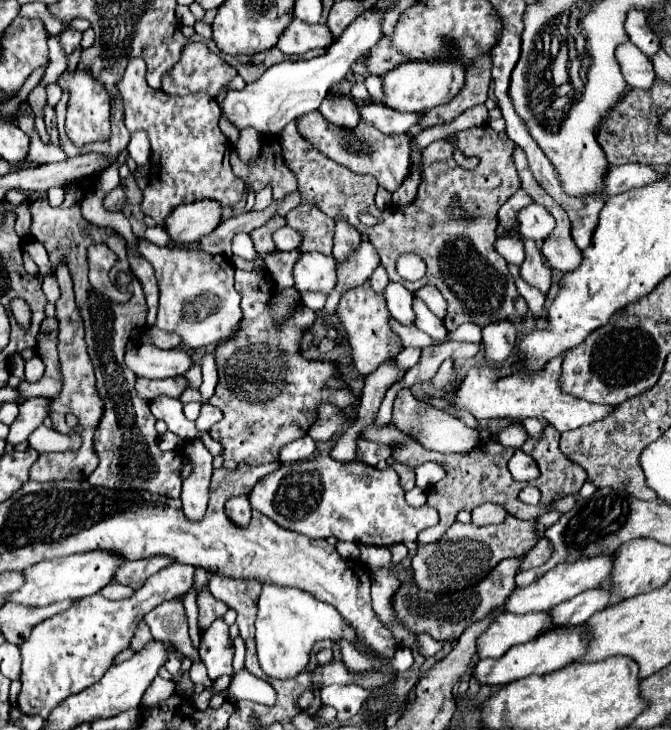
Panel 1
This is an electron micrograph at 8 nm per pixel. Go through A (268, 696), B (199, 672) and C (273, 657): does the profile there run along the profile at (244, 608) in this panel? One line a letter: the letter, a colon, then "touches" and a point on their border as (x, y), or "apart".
A: touches (253, 674)
B: apart
C: touches (255, 634)

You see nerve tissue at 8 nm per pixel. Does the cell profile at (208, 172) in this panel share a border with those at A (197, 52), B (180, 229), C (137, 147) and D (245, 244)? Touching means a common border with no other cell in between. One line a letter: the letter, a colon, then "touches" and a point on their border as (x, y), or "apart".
A: touches (187, 94)
B: touches (191, 202)
C: touches (149, 141)
D: apart

